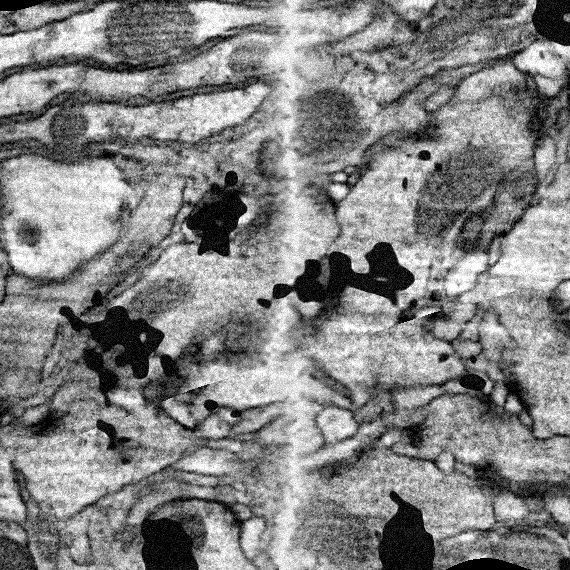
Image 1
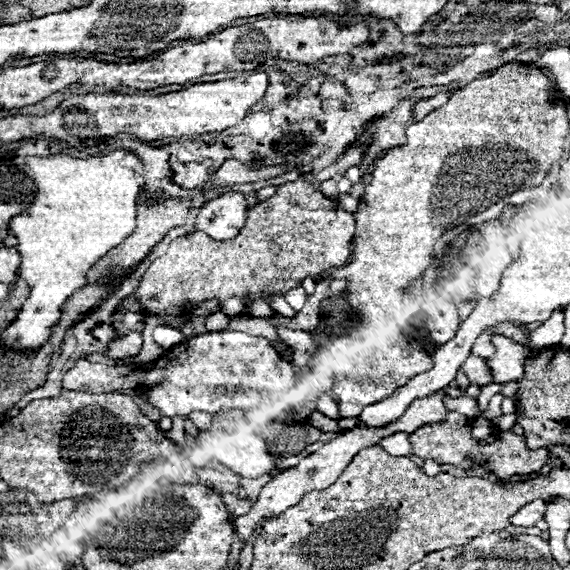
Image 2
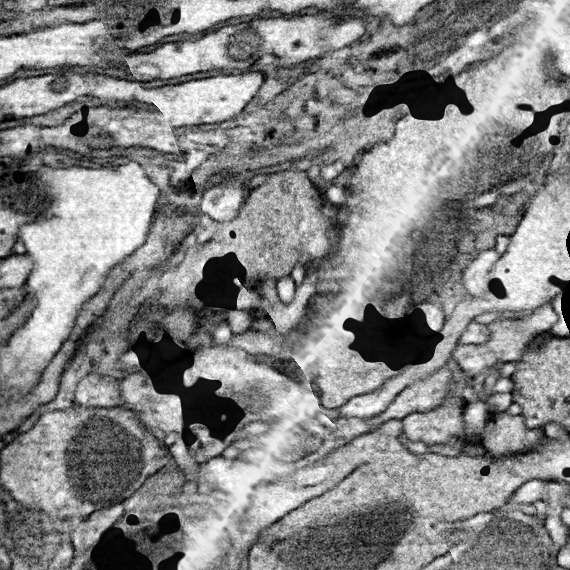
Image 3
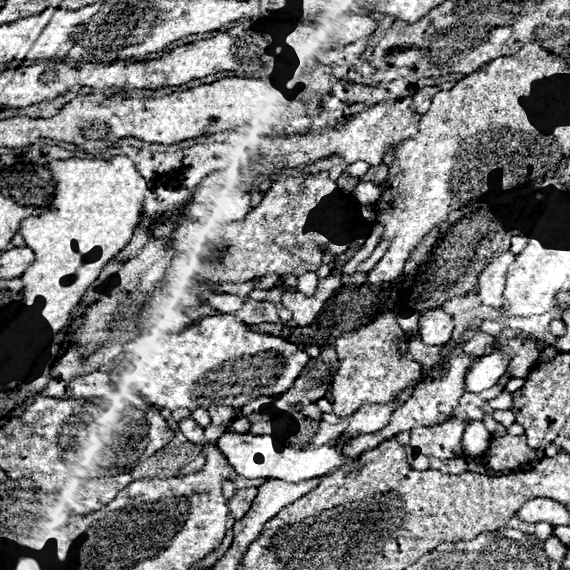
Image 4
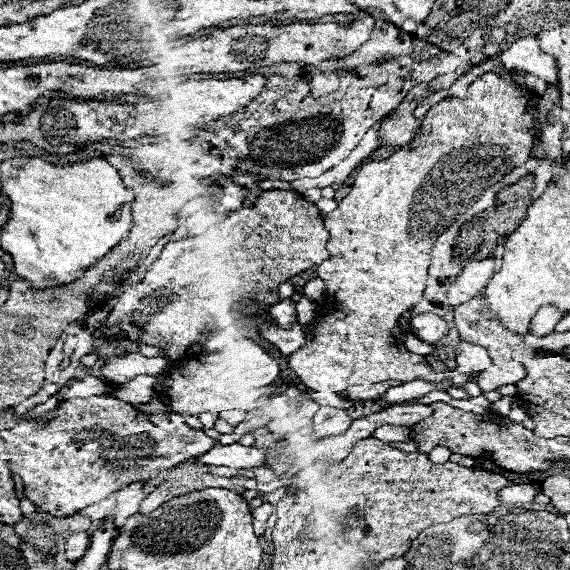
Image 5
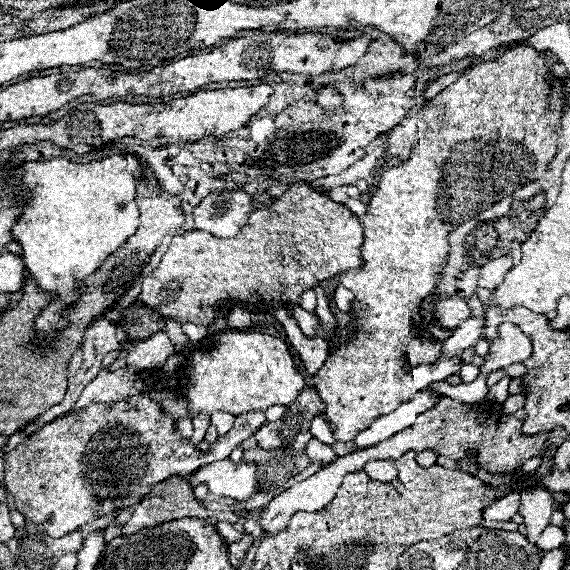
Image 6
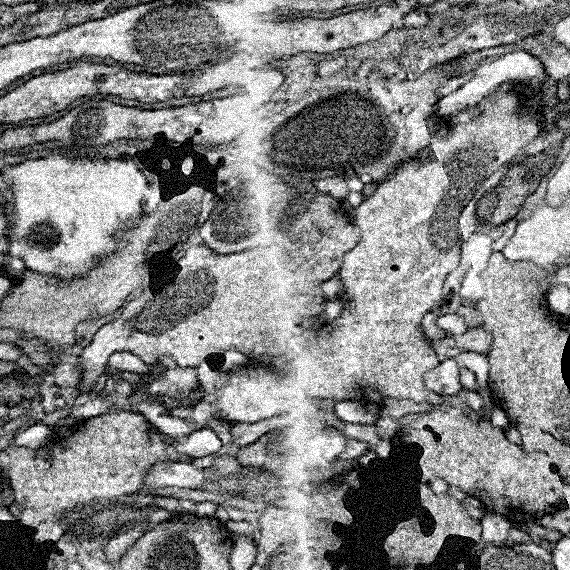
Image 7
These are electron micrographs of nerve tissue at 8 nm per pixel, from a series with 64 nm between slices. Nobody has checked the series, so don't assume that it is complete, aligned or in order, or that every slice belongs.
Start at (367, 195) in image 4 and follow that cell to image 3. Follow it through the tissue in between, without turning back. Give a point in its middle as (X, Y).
(335, 195)

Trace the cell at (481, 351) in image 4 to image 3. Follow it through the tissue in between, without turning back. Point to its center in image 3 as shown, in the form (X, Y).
(477, 333)

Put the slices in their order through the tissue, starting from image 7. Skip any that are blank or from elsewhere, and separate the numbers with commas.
7, 1, 5, 6, 2, 3, 4

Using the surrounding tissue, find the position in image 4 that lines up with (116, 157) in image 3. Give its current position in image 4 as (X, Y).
(107, 148)

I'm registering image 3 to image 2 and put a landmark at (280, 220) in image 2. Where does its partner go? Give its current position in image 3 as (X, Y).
(275, 206)

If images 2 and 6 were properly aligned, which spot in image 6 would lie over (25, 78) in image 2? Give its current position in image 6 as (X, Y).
(37, 90)

